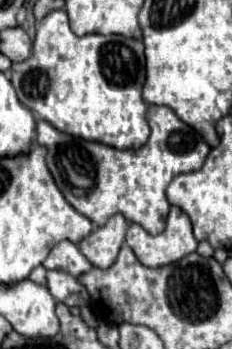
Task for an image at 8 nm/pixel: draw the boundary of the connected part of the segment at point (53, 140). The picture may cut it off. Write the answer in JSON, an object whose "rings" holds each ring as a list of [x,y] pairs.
{"rings":[[[149,105],[147,123],[151,127],[149,141],[139,149],[119,151],[119,149],[107,147],[103,143],[93,143],[93,141],[85,141],[85,139],[77,139],[77,137],[71,137],[67,133],[61,133],[55,127],[51,127],[47,121],[37,121],[37,143],[47,147],[47,165],[49,165],[49,171],[51,171],[55,183],[59,183],[63,197],[79,213],[87,215],[93,223],[103,225],[111,215],[121,213],[121,215],[125,215],[127,221],[139,223],[147,233],[157,235],[159,231],[163,231],[165,219],[169,213],[169,201],[165,197],[167,185],[171,183],[171,179],[175,175],[199,171],[199,167],[203,165],[211,147],[203,141],[203,137],[193,127],[183,123],[169,107]]]}

